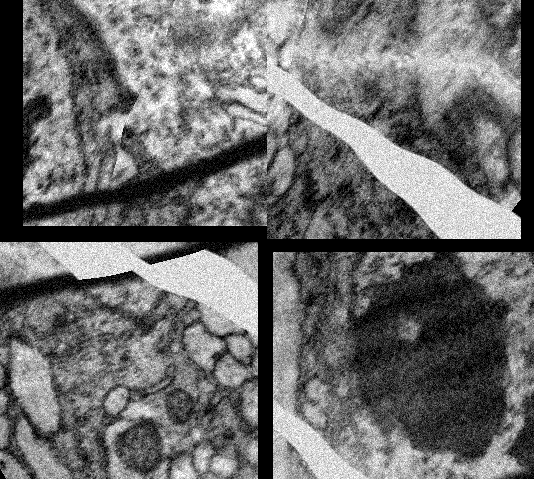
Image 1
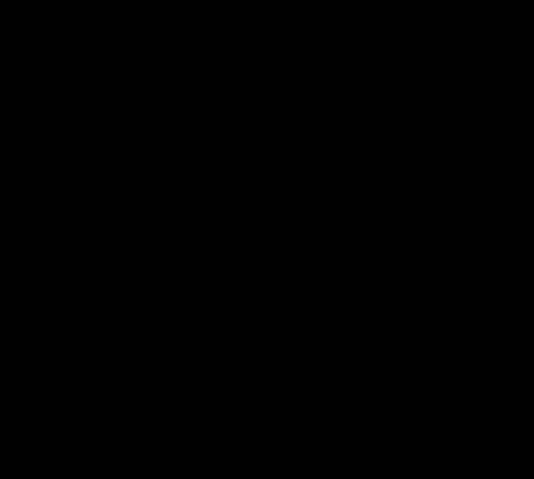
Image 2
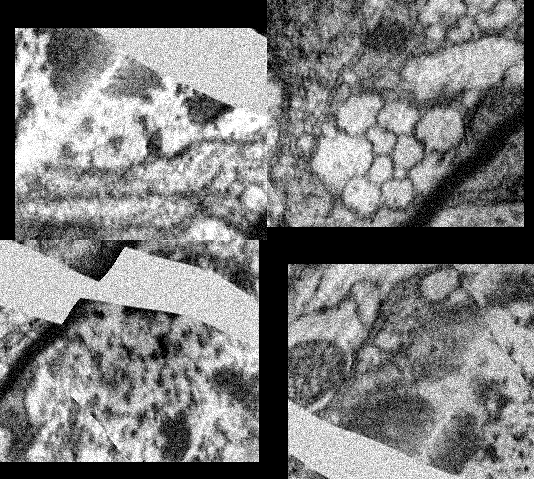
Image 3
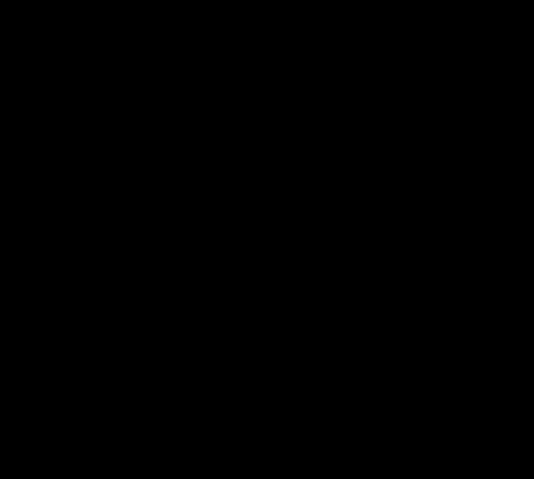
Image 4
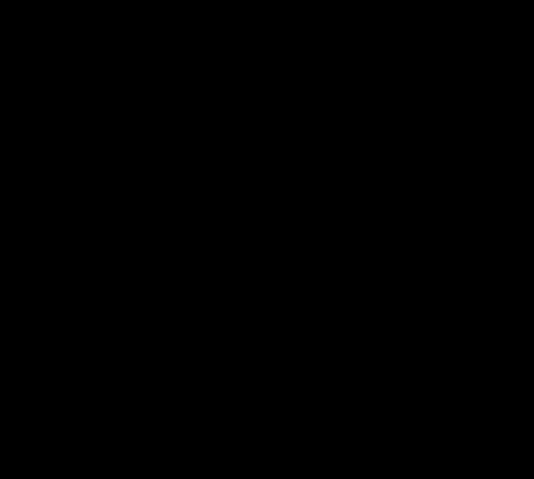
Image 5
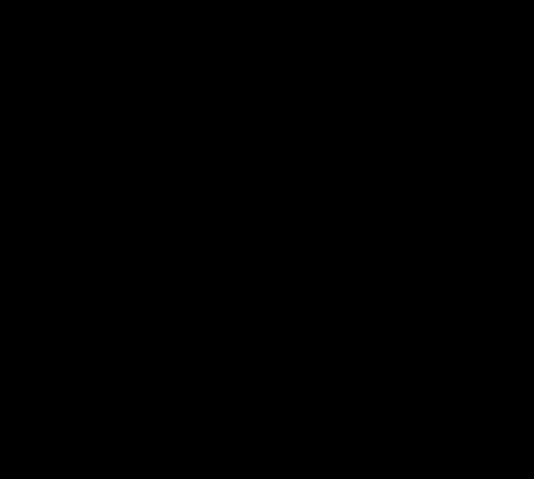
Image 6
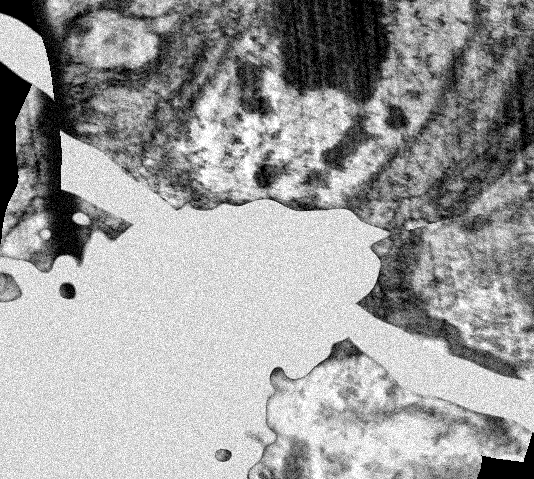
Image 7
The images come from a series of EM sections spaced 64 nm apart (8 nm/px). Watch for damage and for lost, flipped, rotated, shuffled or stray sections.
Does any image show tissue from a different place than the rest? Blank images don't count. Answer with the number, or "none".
none

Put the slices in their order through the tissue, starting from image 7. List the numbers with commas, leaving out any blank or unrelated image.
7, 3, 1

